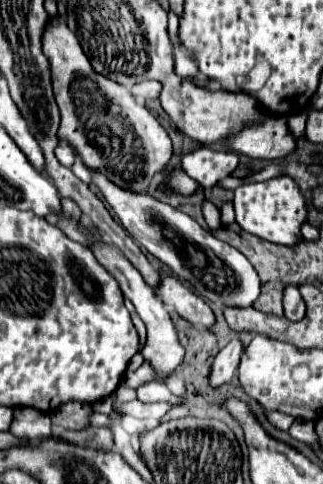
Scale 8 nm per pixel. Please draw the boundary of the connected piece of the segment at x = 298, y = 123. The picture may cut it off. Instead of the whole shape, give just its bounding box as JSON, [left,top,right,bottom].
[289,114,305,138]

